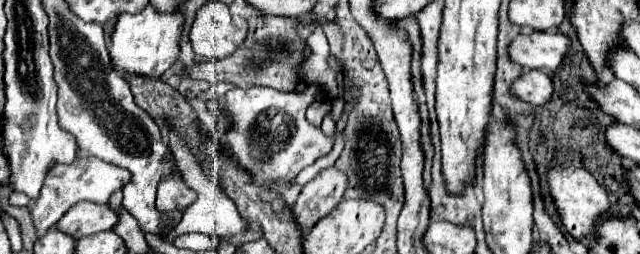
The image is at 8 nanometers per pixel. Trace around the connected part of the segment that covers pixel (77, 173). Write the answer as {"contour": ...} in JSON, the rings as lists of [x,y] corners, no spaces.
{"contour":[[[76,157],[72,165],[56,165],[50,169],[48,177],[44,179],[44,185],[40,189],[40,197],[30,205],[30,215],[36,231],[48,231],[54,227],[60,217],[74,207],[80,201],[94,201],[94,203],[108,203],[110,195],[116,189],[122,189],[130,181],[130,173],[122,167],[116,167],[112,163],[100,161],[96,157]]]}

